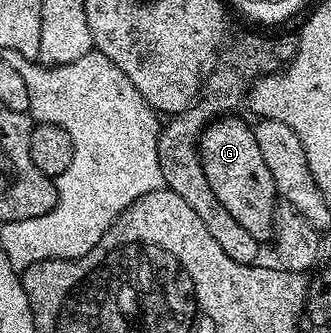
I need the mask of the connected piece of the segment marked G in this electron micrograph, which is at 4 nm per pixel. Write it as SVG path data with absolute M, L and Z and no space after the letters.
M224 115L204 129L197 146L199 162L221 207L225 207L225 211L229 211L229 215L233 215L233 219L253 235L253 239L267 243L275 236L277 194L273 175L269 175L269 167L265 167L254 128L235 116L239 115Z

